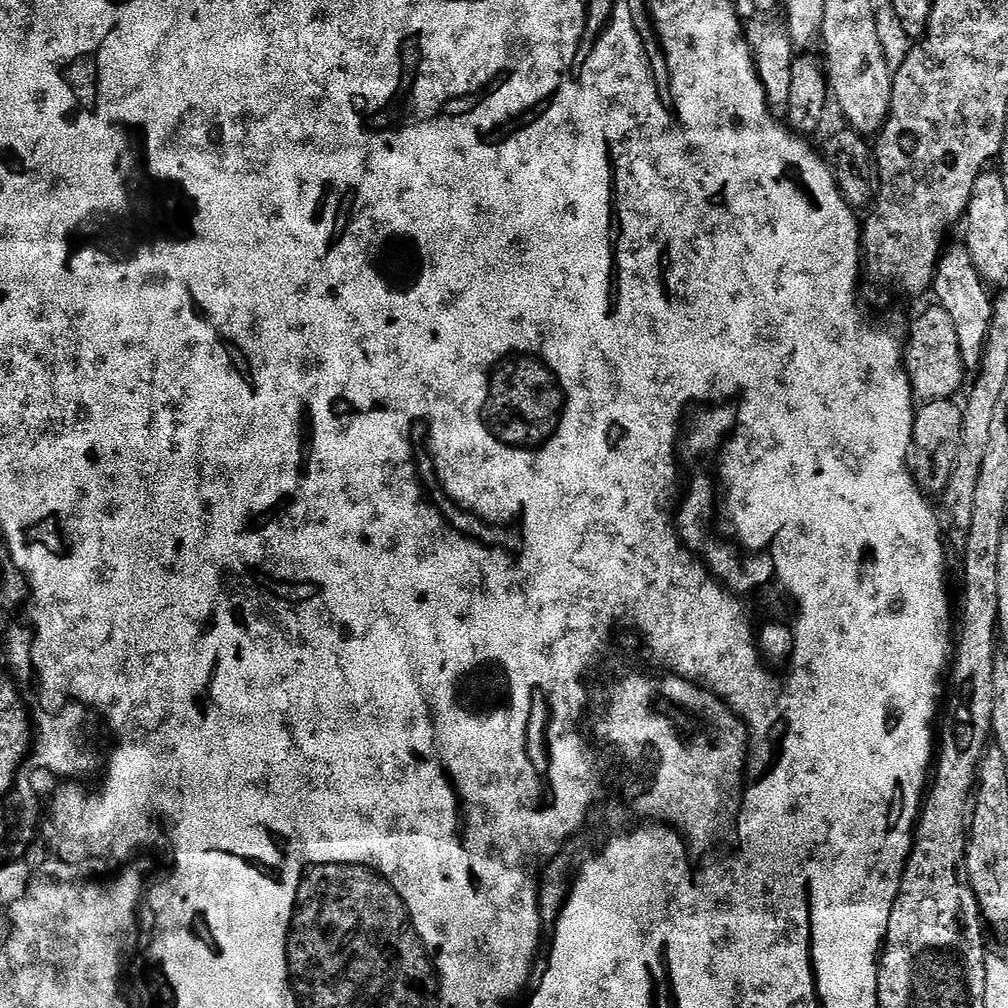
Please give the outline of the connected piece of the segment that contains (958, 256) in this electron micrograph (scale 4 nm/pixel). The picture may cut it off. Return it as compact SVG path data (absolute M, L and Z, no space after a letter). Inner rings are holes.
M960 242L953 246L945 247L938 266L936 277L932 279L931 295L936 295L935 303L954 321L958 330L958 348L962 350L962 360L965 369L979 369L986 340L990 334L990 322L992 321L992 301L994 299L989 285L978 274L978 268L974 266L974 258L970 258L970 250L967 243Z

